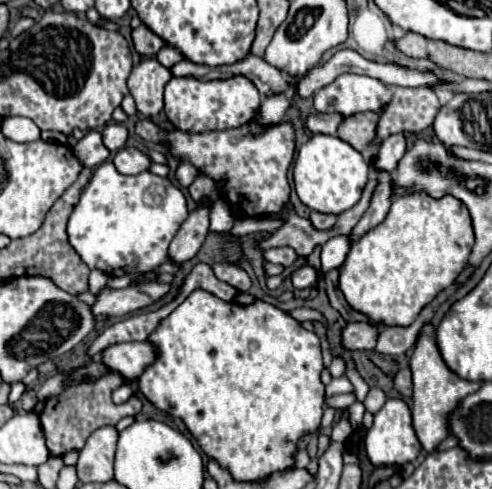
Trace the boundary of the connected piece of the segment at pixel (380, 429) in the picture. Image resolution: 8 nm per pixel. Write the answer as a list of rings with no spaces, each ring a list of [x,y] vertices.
[[[391,398],[375,414],[375,422],[365,436],[365,450],[373,466],[405,466],[407,462],[413,462],[419,456],[421,444],[411,426],[411,410],[403,400]]]

